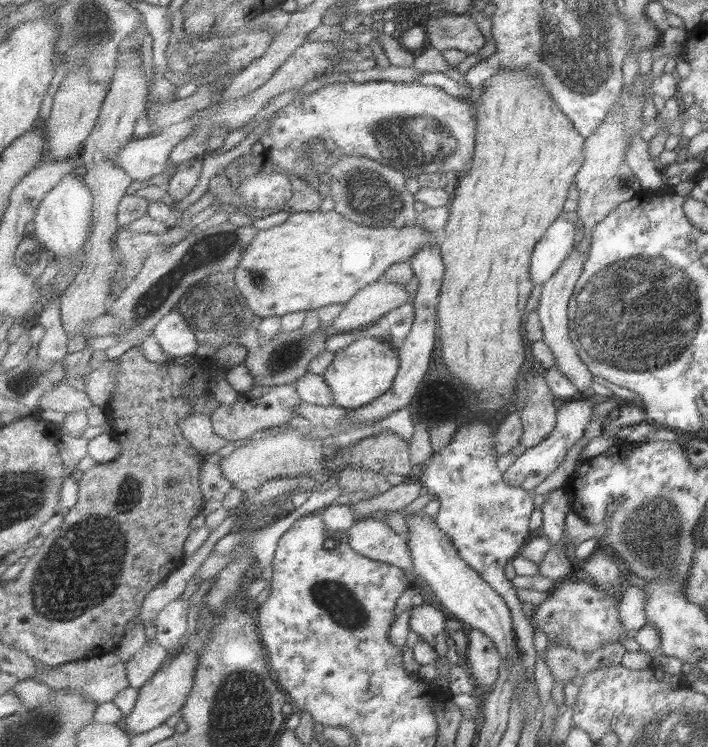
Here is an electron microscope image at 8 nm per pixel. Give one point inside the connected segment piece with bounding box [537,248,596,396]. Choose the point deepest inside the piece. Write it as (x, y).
(555, 301)

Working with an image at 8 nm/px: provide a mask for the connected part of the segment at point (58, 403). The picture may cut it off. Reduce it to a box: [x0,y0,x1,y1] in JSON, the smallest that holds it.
[37,382,93,415]

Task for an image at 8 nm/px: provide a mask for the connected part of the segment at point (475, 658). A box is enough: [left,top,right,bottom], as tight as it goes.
[463,629,503,693]

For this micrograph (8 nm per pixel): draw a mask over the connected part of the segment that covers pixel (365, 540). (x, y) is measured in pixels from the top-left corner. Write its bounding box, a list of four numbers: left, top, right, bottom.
[348,517,415,575]

